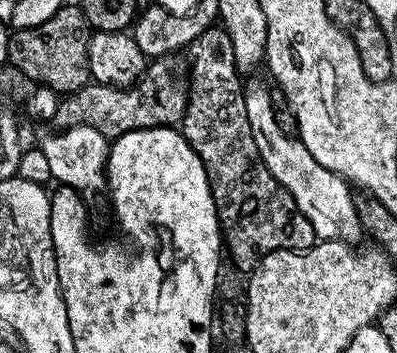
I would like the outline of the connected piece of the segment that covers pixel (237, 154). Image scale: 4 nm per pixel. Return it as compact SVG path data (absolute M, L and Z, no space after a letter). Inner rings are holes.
M208 27L201 31L201 35L191 40L191 44L185 50L185 56L191 64L191 77L189 73L187 110L181 122L181 132L201 159L207 172L211 194L215 200L215 210L219 212L219 224L225 238L226 252L227 249L231 252L237 268L250 271L259 264L262 257L273 251L295 250L295 241L299 237L293 237L291 231L293 211L289 201L285 201L287 197L283 195L287 188L280 182L271 185L275 176L269 171L269 167L265 167L257 151L257 143L253 139L253 131L247 118L247 98L243 94L245 85L239 82L241 71L235 65L233 43L229 43L229 35L221 27Z

